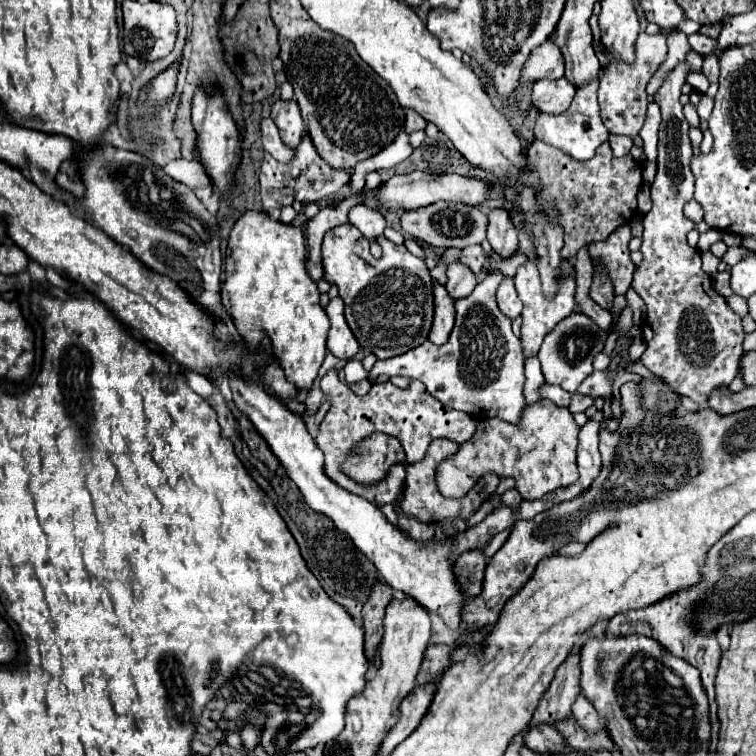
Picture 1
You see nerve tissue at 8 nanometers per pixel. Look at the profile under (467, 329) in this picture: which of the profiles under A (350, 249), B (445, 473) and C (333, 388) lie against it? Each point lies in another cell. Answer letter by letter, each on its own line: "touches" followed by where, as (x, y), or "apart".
A: touches (405, 352)
B: touches (504, 419)
C: touches (442, 402)

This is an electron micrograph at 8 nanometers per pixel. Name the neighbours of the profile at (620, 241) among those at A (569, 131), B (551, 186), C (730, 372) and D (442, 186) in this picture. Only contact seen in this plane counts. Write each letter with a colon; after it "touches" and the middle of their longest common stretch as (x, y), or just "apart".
A: apart
B: touches (609, 234)
C: touches (632, 276)
D: apart

